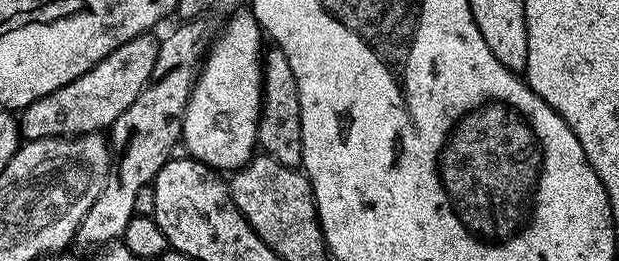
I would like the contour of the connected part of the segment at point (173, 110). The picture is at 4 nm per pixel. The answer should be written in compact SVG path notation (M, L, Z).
M202 16L177 25L181 26L175 27L165 39L160 39L157 67L153 69L152 81L135 100L135 104L131 104L131 108L127 108L123 116L113 121L112 145L125 146L125 151L121 154L121 163L118 166L116 163L115 173L106 181L99 200L91 204L81 227L77 229L76 241L116 243L135 216L133 210L139 190L152 183L174 153L173 145L182 141L181 123L185 106L189 102L189 95L193 93L198 71L206 56L207 47L215 38L219 23L213 16Z

